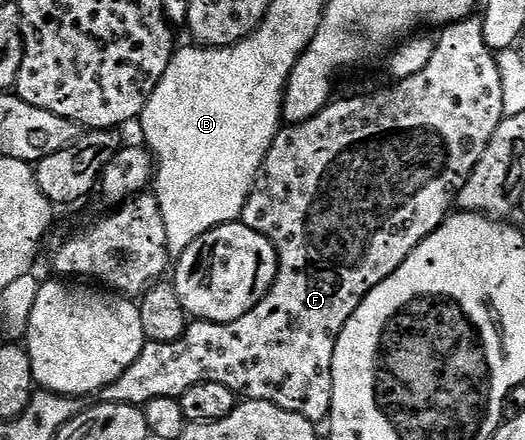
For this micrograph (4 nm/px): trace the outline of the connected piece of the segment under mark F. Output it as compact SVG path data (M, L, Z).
M470 16L464 18L462 22L453 22L452 25L444 27L445 34L433 47L431 60L427 60L427 68L423 72L417 72L415 76L409 76L394 81L394 86L389 86L386 90L377 90L374 94L365 94L362 98L341 98L330 101L329 105L324 106L311 120L303 120L292 124L282 125L278 130L267 156L257 173L257 179L253 182L253 190L249 193L249 199L245 201L245 207L239 219L247 228L255 228L267 240L274 244L285 242L283 246L283 265L277 271L277 278L273 281L273 287L269 289L269 294L251 312L239 316L239 320L230 322L203 322L193 320L185 327L185 334L179 336L179 340L170 342L150 342L146 341L143 352L115 380L110 386L104 386L99 391L99 398L102 402L114 402L115 404L131 404L132 406L144 407L151 400L160 398L180 399L187 388L195 384L204 382L214 382L223 384L231 388L234 394L242 399L251 402L270 402L287 412L295 412L303 416L314 424L324 423L329 417L331 408L331 396L333 395L333 361L335 360L335 344L343 332L343 328L354 318L359 308L359 304L365 301L365 297L373 293L376 286L380 286L383 280L391 276L411 256L413 249L419 245L431 232L435 232L441 223L449 217L454 209L457 193L467 184L475 164L479 164L479 156L487 148L491 136L495 136L495 128L506 118L503 104L503 83L500 79L499 64L497 54L489 50L483 34L484 20L481 16Z

